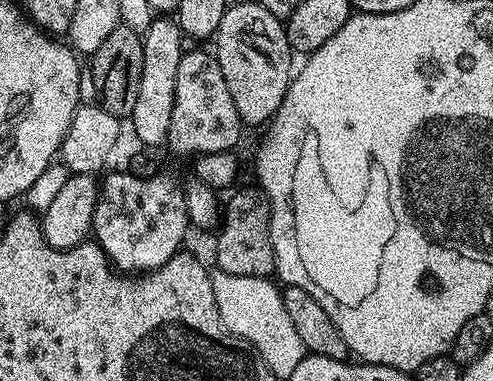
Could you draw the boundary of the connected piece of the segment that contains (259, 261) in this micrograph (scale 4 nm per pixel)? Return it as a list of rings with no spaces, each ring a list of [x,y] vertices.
[[[238,186],[228,196],[230,199],[226,203],[224,200],[223,203],[223,214],[219,230],[216,232],[218,235],[215,267],[218,271],[226,271],[232,275],[246,275],[263,279],[272,276],[275,271],[273,246],[269,243],[269,222],[273,210],[269,204],[269,198],[266,197],[260,186],[240,187]]]

